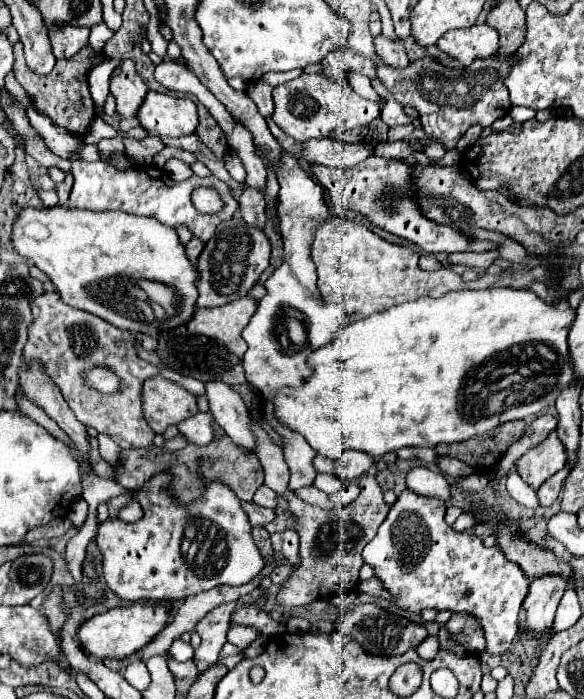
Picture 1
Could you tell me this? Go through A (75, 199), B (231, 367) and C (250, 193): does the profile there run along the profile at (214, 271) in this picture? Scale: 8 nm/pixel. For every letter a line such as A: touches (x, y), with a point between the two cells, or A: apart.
A: touches (217, 227)
B: touches (224, 304)
C: touches (251, 225)

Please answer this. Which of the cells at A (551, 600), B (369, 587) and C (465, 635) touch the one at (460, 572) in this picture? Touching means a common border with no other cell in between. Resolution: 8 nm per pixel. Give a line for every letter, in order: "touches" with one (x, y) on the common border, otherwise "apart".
A: touches (526, 592)
B: touches (386, 588)
C: touches (478, 621)

